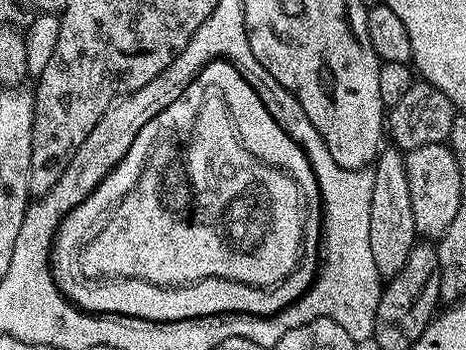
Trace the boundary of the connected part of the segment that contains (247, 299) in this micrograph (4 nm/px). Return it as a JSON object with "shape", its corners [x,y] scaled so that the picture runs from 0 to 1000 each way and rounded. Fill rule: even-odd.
{"shape":[[[485,171],[451,177],[412,234],[393,249],[393,269],[363,297],[303,377],[294,400],[268,434],[268,446],[225,503],[215,531],[157,606],[135,620],[127,660],[118,666],[118,697],[109,717],[118,811],[135,831],[135,849],[150,857],[180,891],[208,897],[275,897],[288,909],[326,909],[361,920],[382,909],[421,909],[442,897],[567,897],[597,891],[590,877],[590,837],[618,820],[627,786],[642,774],[642,751],[659,737],[663,683],[663,574],[650,537],[616,477],[577,469],[556,440],[556,303],[560,274],[534,251],[534,240],[509,206],[509,194]]]}

